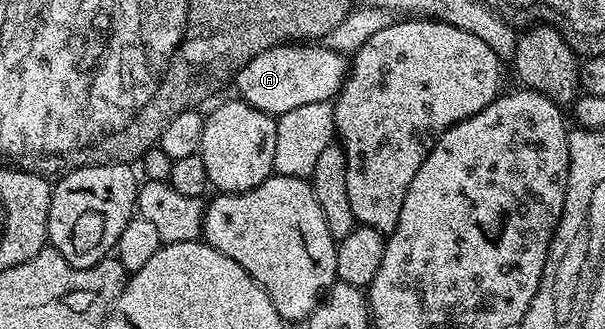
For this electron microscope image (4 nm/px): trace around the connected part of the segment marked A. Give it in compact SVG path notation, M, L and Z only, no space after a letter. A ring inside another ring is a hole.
M289 43L275 45L262 55L254 55L246 67L236 72L234 86L239 100L250 107L269 115L279 115L303 107L305 103L332 101L344 85L350 61L345 54L338 53L320 43Z

